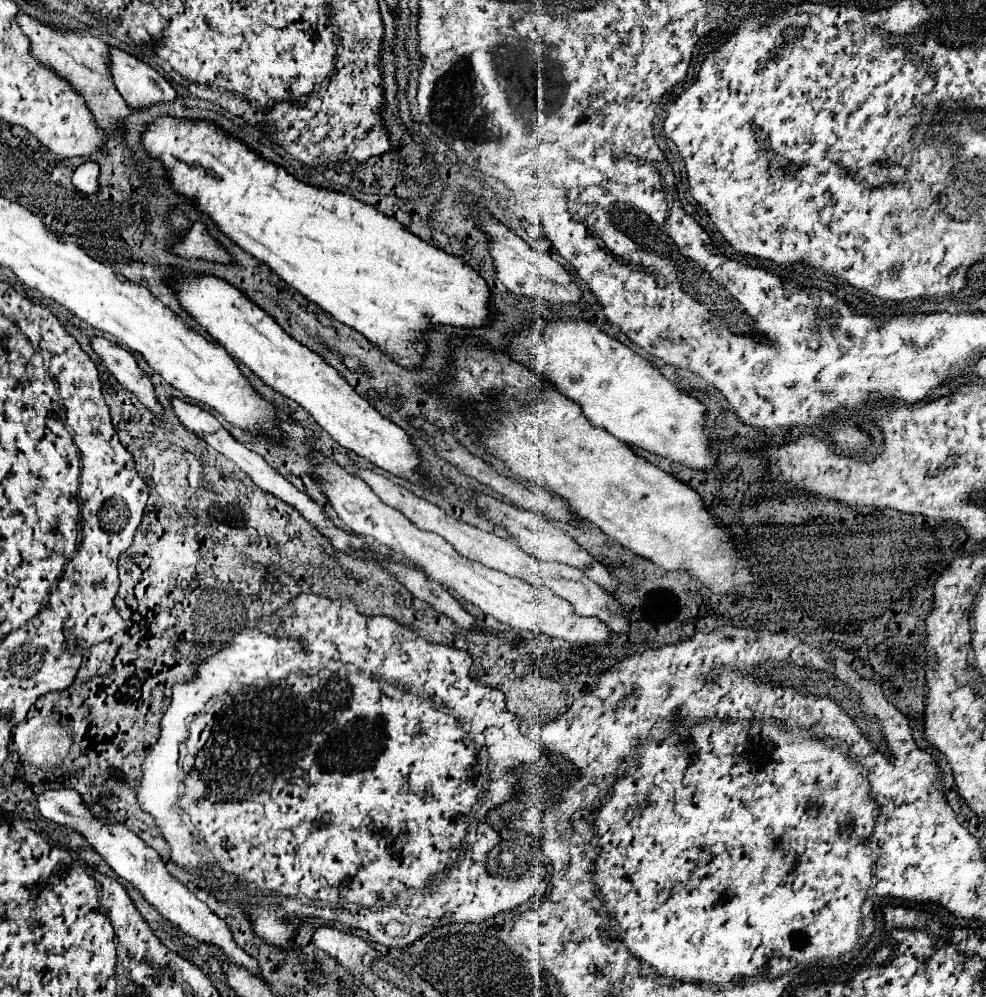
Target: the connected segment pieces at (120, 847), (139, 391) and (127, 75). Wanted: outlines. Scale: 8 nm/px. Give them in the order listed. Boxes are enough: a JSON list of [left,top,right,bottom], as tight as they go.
[[36,789,258,975],[92,337,164,419],[110,49,176,111]]

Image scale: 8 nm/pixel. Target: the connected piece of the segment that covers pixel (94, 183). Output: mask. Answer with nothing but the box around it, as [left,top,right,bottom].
[72,161,98,195]

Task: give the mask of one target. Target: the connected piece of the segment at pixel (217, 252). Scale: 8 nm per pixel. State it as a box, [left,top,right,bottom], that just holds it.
[170,221,232,263]

